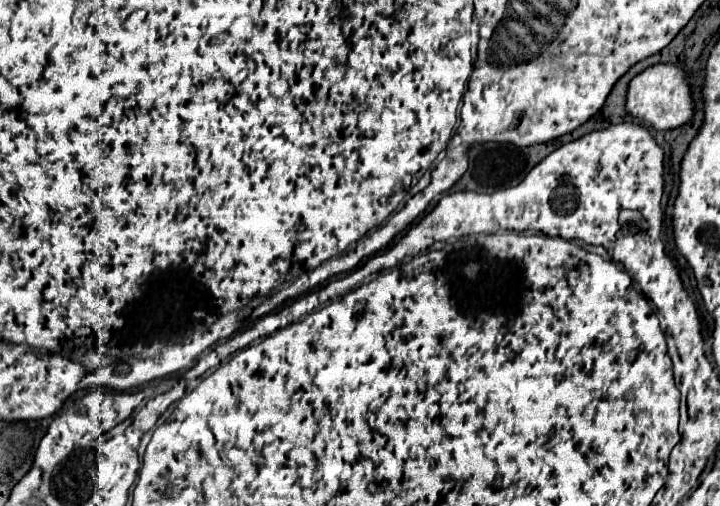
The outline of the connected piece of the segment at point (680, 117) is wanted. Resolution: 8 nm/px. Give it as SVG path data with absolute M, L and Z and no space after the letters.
M655 64L635 76L627 92L627 110L631 116L641 118L653 130L673 130L693 120L693 98L687 72L681 64Z

